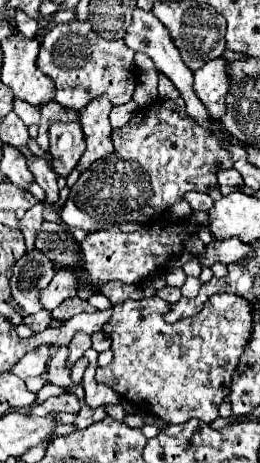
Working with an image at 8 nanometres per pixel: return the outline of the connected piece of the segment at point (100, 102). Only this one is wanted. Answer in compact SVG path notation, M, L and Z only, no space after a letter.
M106 96L94 98L80 116L82 132L86 140L86 150L78 162L78 172L84 172L92 166L92 162L106 158L106 154L114 154L112 146L112 128L108 122L108 114L112 110L112 104Z

